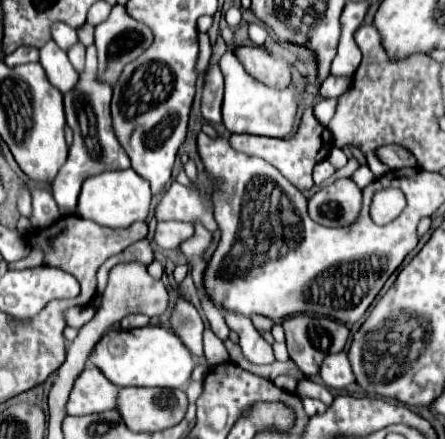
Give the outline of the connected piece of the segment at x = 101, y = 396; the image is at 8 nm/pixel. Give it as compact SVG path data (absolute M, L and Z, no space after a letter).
M86 365L78 375L70 399L66 403L66 415L88 415L116 409L118 387L102 375L96 365Z

